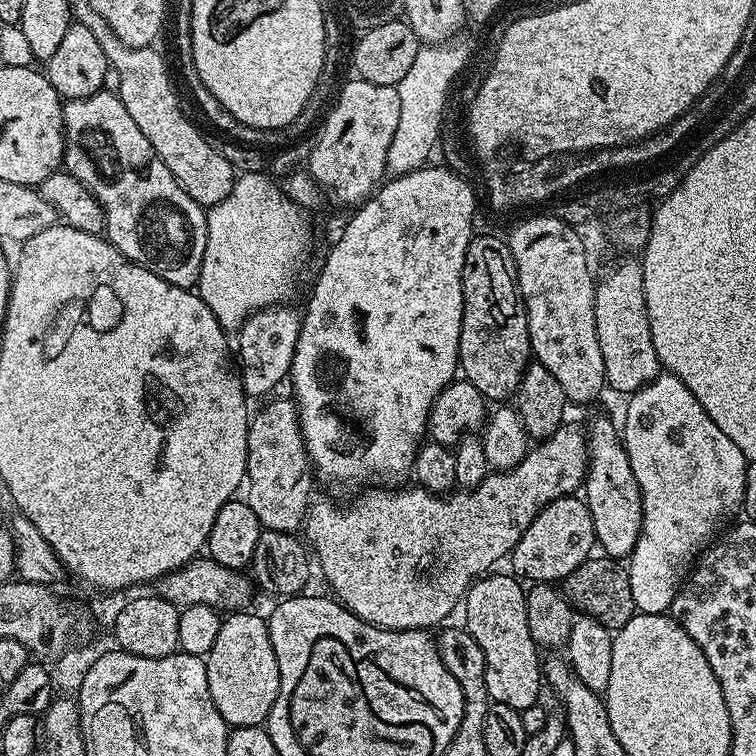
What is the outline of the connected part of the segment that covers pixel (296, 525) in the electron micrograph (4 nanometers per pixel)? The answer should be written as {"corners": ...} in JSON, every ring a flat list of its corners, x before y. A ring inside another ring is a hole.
{"corners":[[269,399,269,404,249,419,246,499,261,529,296,534,305,527,314,500,314,469,304,445,304,435,300,433,300,413,296,410,295,399,287,399]]}

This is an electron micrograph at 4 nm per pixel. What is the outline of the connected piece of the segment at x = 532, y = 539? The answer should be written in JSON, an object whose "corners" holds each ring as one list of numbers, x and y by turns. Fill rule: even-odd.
{"corners":[[579,495,563,496,550,502,526,526,526,534,518,538,510,557,511,571,517,577,528,580,541,580,541,585,548,586,551,580,563,582,578,567,586,563,593,555,592,548,597,547,594,534,594,518,590,518,587,503]]}

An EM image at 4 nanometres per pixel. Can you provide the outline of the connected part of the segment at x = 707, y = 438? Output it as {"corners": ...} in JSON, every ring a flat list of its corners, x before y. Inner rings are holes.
{"corners":[[661,371,659,376,652,379,644,388,631,393,628,409,624,412,624,428,622,424,622,443,624,453,630,458,630,470,634,470,634,478,638,478,638,486,642,490,642,530,638,542,634,546,632,555,627,557,626,569,629,574,631,593,634,594,634,606,637,613,664,614,671,609,674,598,680,593,680,586,689,575,690,569,697,563,698,557,725,531,726,525,733,519,732,515,741,511,744,503,744,487,746,486,746,474,748,473,749,461,744,459,742,450,718,430,718,425,711,420,710,414,702,410,702,402,694,398,686,382,682,378,671,376,669,372]]}

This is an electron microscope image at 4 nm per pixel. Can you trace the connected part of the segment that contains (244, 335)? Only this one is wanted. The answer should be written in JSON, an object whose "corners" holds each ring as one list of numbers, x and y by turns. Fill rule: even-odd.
{"corners":[[277,306,256,312,238,330,240,336,240,352,238,348,238,371,244,387,244,395,267,397,280,383,289,379,292,370,294,350,298,346,298,334,302,316,299,311,288,308,292,306]]}

